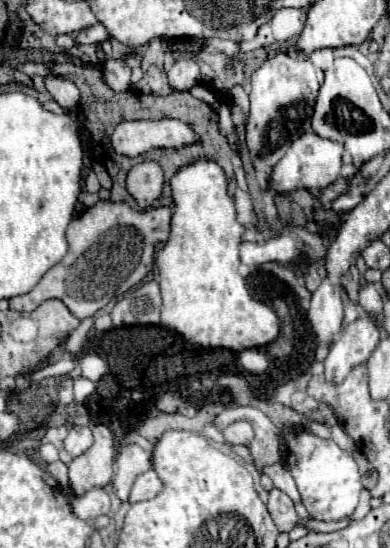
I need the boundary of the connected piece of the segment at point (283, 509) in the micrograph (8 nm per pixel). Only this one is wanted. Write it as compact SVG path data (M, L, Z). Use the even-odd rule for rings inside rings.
M271 489L269 491L269 501L267 501L267 507L269 507L269 513L277 525L279 531L291 531L299 519L297 511L295 511L295 505L293 501L279 489Z

